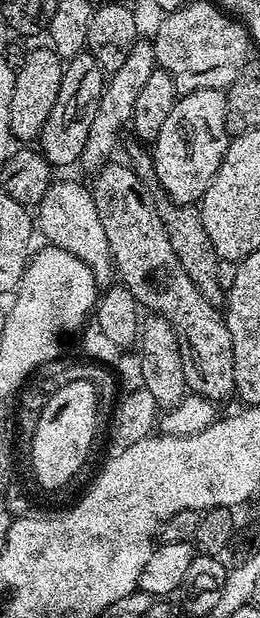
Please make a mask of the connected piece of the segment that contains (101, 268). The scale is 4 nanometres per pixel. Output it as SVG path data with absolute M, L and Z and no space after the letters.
M52 180L49 191L39 200L37 206L37 229L44 233L50 244L58 249L77 255L91 268L96 286L107 287L112 284L113 262L109 251L109 239L105 235L105 227L101 227L101 215L97 211L97 203L93 203L91 190L86 184L78 185L75 181Z

